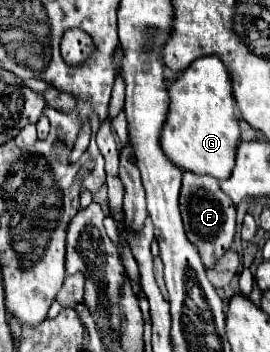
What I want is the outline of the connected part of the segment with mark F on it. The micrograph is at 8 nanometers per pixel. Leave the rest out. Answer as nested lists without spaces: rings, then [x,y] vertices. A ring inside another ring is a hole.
[[[184,172],[180,188],[180,212],[188,240],[196,246],[204,266],[212,268],[226,254],[234,240],[236,208],[232,200],[220,190],[218,180],[210,176],[196,176],[192,172]],[[200,190],[204,190],[204,196],[200,196]]]

